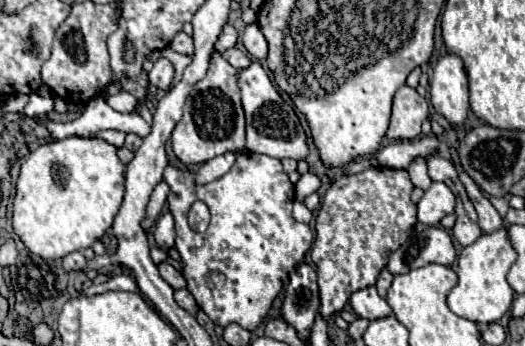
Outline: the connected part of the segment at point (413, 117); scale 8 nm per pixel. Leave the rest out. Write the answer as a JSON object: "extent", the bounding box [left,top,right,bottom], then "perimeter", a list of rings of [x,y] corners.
{"extent":[387,86,429,140],"perimeter":[[[401,86],[393,98],[393,114],[387,130],[389,140],[413,140],[421,134],[421,124],[429,116],[429,104],[415,88]]]}

